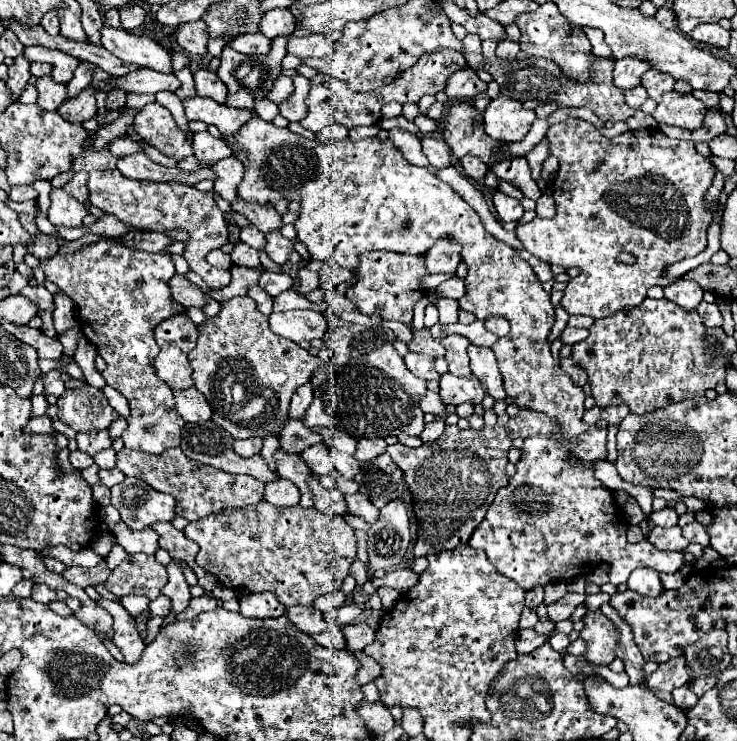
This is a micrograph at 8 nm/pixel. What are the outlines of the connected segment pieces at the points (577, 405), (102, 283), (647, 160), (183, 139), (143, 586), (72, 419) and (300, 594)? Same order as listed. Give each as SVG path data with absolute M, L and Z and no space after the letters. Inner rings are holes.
M257 115L237 133L227 135L225 139L233 151L233 157L239 159L245 167L245 177L237 187L239 197L265 207L275 207L281 199L299 201L300 215L294 223L296 238L309 249L311 257L317 261L339 263L341 267L353 271L359 265L357 255L365 251L385 249L407 255L423 255L439 239L451 239L453 243L459 243L463 247L461 257L469 267L465 279L467 291L459 299L461 309L473 313L477 319L487 319L489 315L505 317L511 325L511 335L499 338L491 347L499 363L507 397L511 397L517 407L541 411L549 417L555 417L551 421L565 437L577 437L589 429L589 425L585 425L581 419L585 413L583 389L577 387L573 379L561 371L559 359L551 357L547 335L555 323L555 309L549 301L549 295L537 281L531 265L523 261L509 245L497 241L491 233L487 233L473 207L465 203L447 183L429 173L427 167L407 163L403 155L399 155L399 151L391 147L391 141L381 143L377 137L365 141L345 139L335 143L305 139L303 135L297 135L289 129L279 129L273 123L259 119Z
M101 239L77 253L41 261L47 281L63 289L79 307L79 321L85 337L97 347L107 369L101 373L113 389L117 389L131 407L129 427L121 435L127 449L159 455L165 449L179 447L183 417L175 411L173 391L155 375L151 361L159 353L153 339L153 327L175 313L185 311L173 301L167 281L175 275L169 253L147 253Z
M567 119L565 123L551 125L547 137L551 141L551 155L559 159L559 171L553 177L557 215L553 219L533 219L525 225L517 225L515 235L523 247L541 261L561 267L577 267L581 271L577 279L567 283L561 299L561 307L569 315L603 319L623 307L639 305L651 285L665 287L671 283L671 279L663 277L667 265L693 257L707 247L711 213L703 203L703 195L711 187L717 167L711 157L703 157L695 151L695 143L671 139L659 129L625 131L607 139L583 119ZM621 253L631 253L635 263L619 263L617 257Z
M159 103L145 105L135 115L133 127L147 143L157 147L173 161L181 161L193 155L193 141L177 127L171 113Z
M127 555L119 567L113 569L105 587L117 597L125 595L145 595L155 599L161 595L161 589L167 583L167 571L161 563L157 563L155 555Z
M83 385L81 389L67 391L57 401L57 417L75 431L103 431L119 417L119 413L109 405L101 389Z
M267 501L235 511L211 513L203 519L191 521L183 533L199 545L195 563L215 575L225 587L249 589L251 593L271 591L285 605L313 605L313 601L331 591L339 591L341 583L357 555L353 529L341 517L327 517L317 509L297 507L275 507Z

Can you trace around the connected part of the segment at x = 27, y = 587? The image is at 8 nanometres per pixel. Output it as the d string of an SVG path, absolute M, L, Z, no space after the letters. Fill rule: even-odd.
M21 579L15 587L13 587L13 591L11 593L15 593L15 597L29 597L31 595L31 591L33 591L33 579Z

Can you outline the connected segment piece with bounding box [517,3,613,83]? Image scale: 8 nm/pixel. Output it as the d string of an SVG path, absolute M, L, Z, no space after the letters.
M543 3L539 5L537 11L519 15L517 25L521 29L521 39L519 39L521 51L525 51L529 57L545 57L545 59L555 61L561 67L565 77L575 79L579 83L591 83L591 69L595 63L613 61L609 57L597 57L583 29L567 23L567 19L563 19L555 3Z

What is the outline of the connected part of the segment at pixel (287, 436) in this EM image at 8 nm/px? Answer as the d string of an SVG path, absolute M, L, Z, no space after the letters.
M291 419L285 427L283 427L283 433L279 435L279 443L281 443L281 449L287 451L287 453L303 453L307 447L311 445L317 445L321 443L321 435L307 429L303 425L301 419Z

